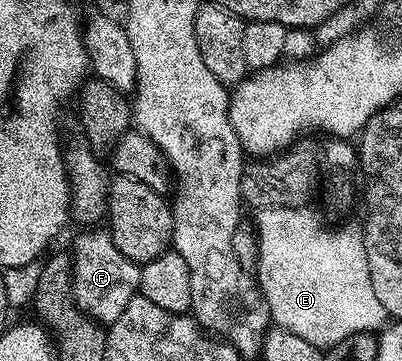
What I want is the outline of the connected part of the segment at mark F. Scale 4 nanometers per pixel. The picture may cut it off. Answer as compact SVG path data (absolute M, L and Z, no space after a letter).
M82 229L74 239L72 254L74 269L71 271L72 293L76 305L84 313L88 313L96 322L109 325L128 309L128 301L139 294L142 269L133 263L113 243L113 237L106 229Z

